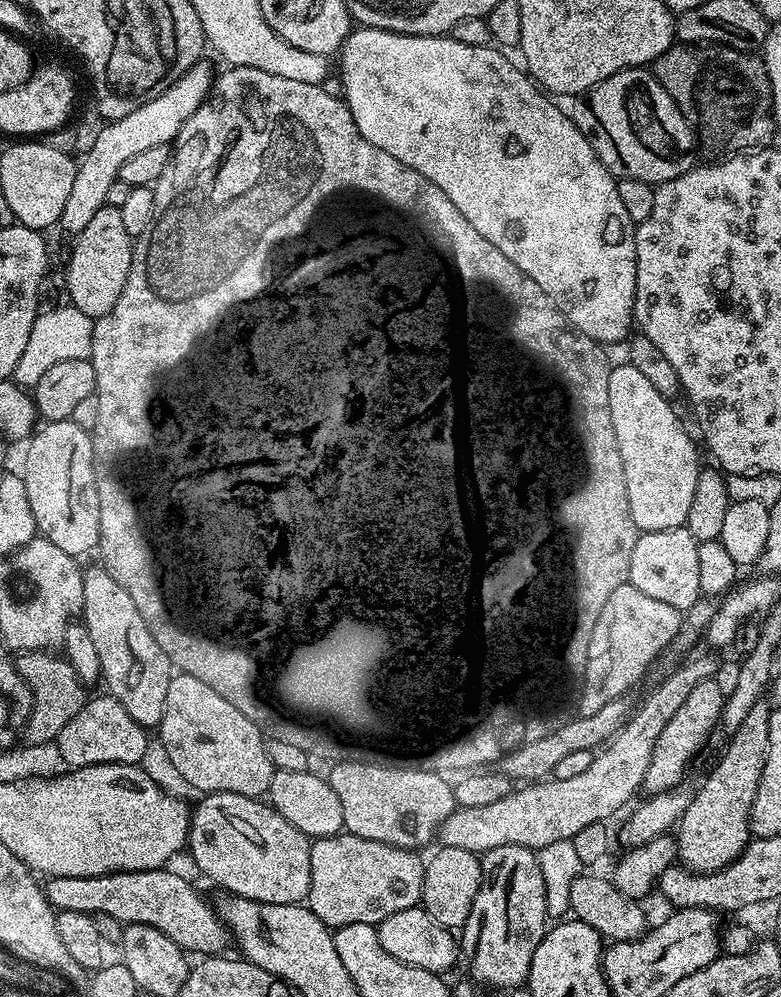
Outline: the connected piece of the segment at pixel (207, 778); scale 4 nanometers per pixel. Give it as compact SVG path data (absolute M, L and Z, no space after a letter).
M173 675L170 690L166 690L166 706L158 735L173 770L190 787L197 788L200 794L229 792L260 798L267 793L274 769L268 757L265 733L261 732L257 724L250 722L250 718L246 718L242 710L230 706L230 702L226 702L226 698L218 694L218 690L210 690L206 682L198 682L198 678L193 676Z

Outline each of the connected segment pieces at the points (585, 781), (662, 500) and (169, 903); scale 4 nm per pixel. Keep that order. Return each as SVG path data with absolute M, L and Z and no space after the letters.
M695 655L692 659L669 671L672 673L657 686L641 708L639 705L639 708L633 711L628 723L616 733L611 743L603 750L596 752L594 762L583 774L578 774L575 778L562 778L561 780L545 778L528 782L508 792L506 798L498 798L498 802L489 802L487 806L457 808L450 814L450 818L446 818L446 822L442 822L438 833L439 843L445 848L470 850L477 854L489 852L498 846L522 846L535 850L542 846L550 846L550 842L572 841L574 834L578 834L578 830L590 826L590 822L611 821L611 816L619 808L626 807L625 809L627 809L633 803L632 795L643 789L646 770L650 766L650 760L654 754L654 744L658 742L658 734L662 734L662 730L666 730L666 722L670 722L670 718L674 718L674 714L678 714L678 709L681 708L682 702L686 702L686 697L694 690L694 686L713 679L720 668L721 657L716 657L719 655L700 655Z
M627 362L610 367L610 418L614 422L614 434L618 438L618 450L622 454L624 463L624 473L626 474L626 494L630 498L630 514L634 518L637 529L640 532L653 532L654 530L670 530L671 528L682 528L687 525L688 515L690 514L690 502L694 502L694 490L698 487L698 474L702 467L700 456L696 453L696 444L688 437L686 429L680 425L680 420L676 417L676 412L672 409L673 401L669 397L658 394L654 386L634 366Z
M167 867L141 872L111 872L108 876L91 876L90 878L62 878L53 876L43 885L44 897L57 912L77 912L87 916L101 916L110 914L119 924L127 925L141 923L152 926L154 930L162 930L170 942L174 942L185 953L201 952L201 957L207 958L225 951L230 944L228 927L220 919L220 913L215 907L208 905L208 900L187 880L176 872L168 872Z

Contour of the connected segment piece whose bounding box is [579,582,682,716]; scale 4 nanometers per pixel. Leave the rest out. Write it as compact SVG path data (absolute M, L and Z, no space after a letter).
M620 584L618 590L606 598L606 606L602 606L602 614L594 626L579 711L589 716L594 710L602 710L606 702L614 702L614 698L631 693L644 671L659 661L660 651L670 638L678 634L681 615L681 609L642 594L633 584Z

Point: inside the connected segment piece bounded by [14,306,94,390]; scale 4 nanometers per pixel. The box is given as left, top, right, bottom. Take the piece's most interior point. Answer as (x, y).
(64, 334)

